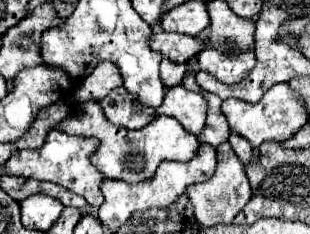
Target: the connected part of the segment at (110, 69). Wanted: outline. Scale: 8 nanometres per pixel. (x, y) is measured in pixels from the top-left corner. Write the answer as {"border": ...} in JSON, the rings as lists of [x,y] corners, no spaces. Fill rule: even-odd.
{"border":[[[105,60],[100,62],[94,72],[82,82],[82,86],[76,90],[76,100],[86,102],[86,100],[102,100],[110,90],[122,86],[124,80],[117,66]]]}

